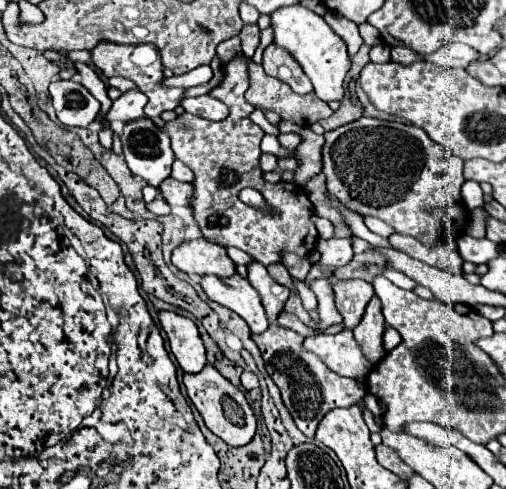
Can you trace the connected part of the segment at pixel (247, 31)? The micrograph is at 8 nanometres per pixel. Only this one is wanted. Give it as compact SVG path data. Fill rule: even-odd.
M252 24L252 26L244 26L244 28L240 30L240 34L238 34L240 40L242 40L242 52L246 54L246 58L252 58L254 50L256 50L256 46L258 46L258 42L260 42L258 32L260 32L258 26Z

